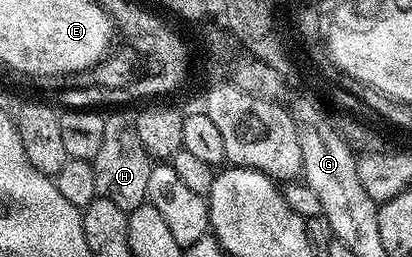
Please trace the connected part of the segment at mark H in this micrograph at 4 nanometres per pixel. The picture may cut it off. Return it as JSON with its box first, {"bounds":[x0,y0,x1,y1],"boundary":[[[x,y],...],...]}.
{"bounds":[92,111,152,211],"boundary":[[[114,111],[104,123],[104,139],[100,142],[100,151],[96,151],[92,162],[96,175],[96,194],[104,199],[112,199],[116,207],[127,211],[147,204],[148,175],[152,164],[151,155],[140,143],[133,116],[125,117],[124,112]]]}

